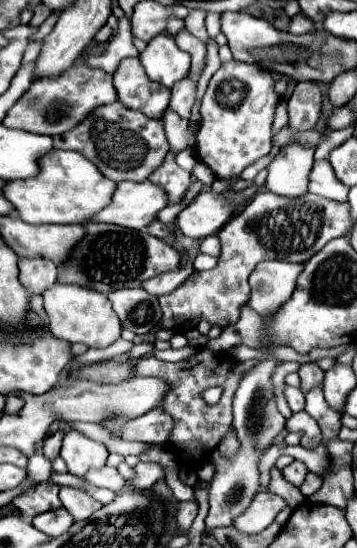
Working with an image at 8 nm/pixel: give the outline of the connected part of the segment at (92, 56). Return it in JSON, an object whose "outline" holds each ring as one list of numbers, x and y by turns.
{"outline":[[122,17,118,21,118,31,110,37,110,41,100,43,92,51,88,51,86,63,106,73,114,73,120,61,126,57,138,57,138,49,134,47,134,35,130,31,130,21,128,17]]}

